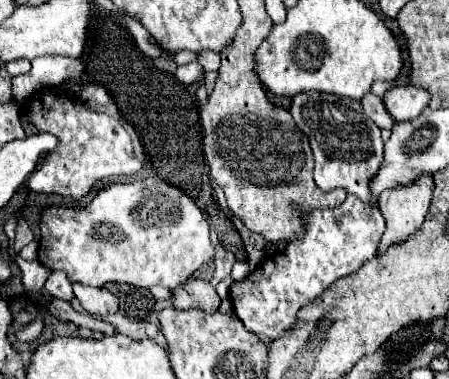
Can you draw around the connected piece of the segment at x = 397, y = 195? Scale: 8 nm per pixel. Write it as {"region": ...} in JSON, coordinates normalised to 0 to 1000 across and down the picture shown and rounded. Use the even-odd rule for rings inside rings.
{"region":[[[940,464],[918,496],[878,496],[842,522],[846,559],[860,580],[860,612],[842,649],[855,670],[869,649],[909,633],[944,586],[962,522],[962,464]]]}

